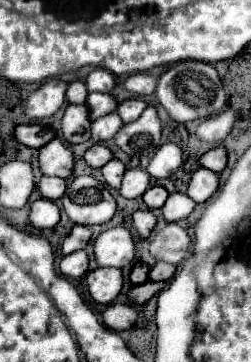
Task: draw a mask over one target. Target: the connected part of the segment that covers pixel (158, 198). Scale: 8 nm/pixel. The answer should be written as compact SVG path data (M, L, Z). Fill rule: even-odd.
M156 185L156 187L150 187L150 189L144 193L142 199L144 199L144 203L146 203L150 209L160 209L160 207L164 207L166 197L168 197L168 191L166 191L164 187Z

